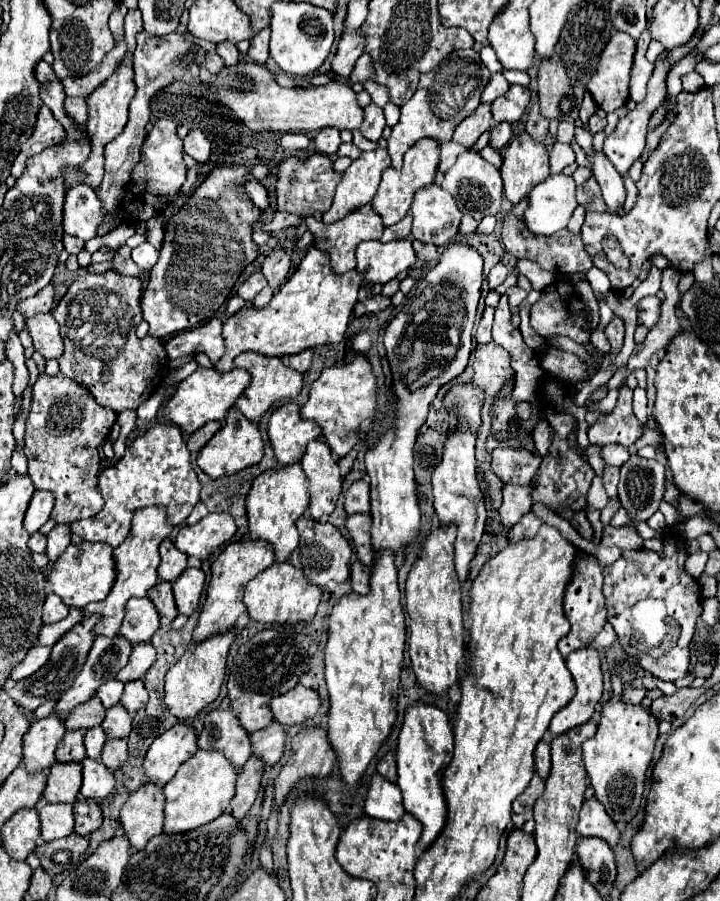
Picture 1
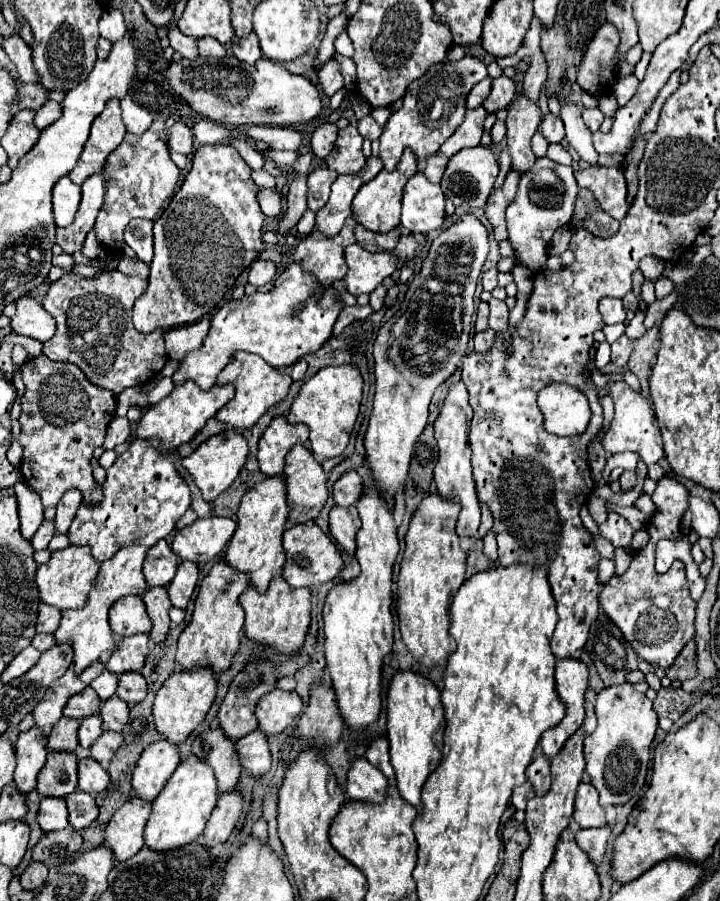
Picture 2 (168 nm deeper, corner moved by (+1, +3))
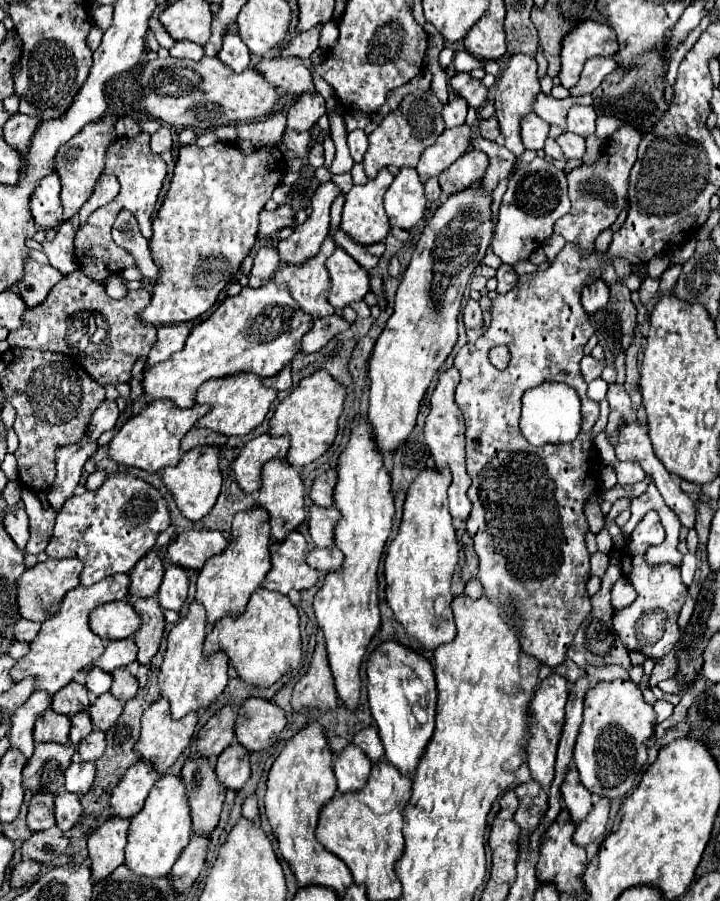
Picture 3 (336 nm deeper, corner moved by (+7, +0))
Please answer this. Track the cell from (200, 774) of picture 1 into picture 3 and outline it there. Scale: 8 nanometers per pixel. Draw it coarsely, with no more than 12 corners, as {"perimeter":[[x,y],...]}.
{"perimeter":[[182,776],[130,820],[126,866],[166,876],[192,836]]}

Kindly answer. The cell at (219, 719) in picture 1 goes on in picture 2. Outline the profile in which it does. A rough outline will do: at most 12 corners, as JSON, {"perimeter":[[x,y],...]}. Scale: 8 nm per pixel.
{"perimeter":[[218,727],[192,743],[192,755],[214,769],[218,795],[232,791],[240,765]]}

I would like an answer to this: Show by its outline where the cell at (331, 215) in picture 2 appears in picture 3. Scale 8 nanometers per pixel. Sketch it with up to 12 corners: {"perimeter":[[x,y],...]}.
{"perimeter":[[320,184],[312,214],[292,236],[276,242],[282,262],[316,256],[330,234],[330,206],[342,194]]}

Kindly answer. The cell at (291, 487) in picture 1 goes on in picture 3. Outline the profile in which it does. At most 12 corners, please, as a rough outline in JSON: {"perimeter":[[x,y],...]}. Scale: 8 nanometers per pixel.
{"perimeter":[[236,512],[226,550],[200,570],[210,624],[240,614],[270,572],[270,518]]}

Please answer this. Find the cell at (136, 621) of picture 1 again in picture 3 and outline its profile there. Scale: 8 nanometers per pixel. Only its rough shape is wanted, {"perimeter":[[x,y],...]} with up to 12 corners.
{"perimeter":[[128,600],[106,602],[90,614],[104,642],[130,638],[142,620]]}

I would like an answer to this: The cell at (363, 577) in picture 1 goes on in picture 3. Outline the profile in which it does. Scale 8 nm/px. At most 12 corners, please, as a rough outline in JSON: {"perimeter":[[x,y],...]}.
{"perimeter":[[312,548],[308,564],[320,574],[342,566],[338,548]]}

